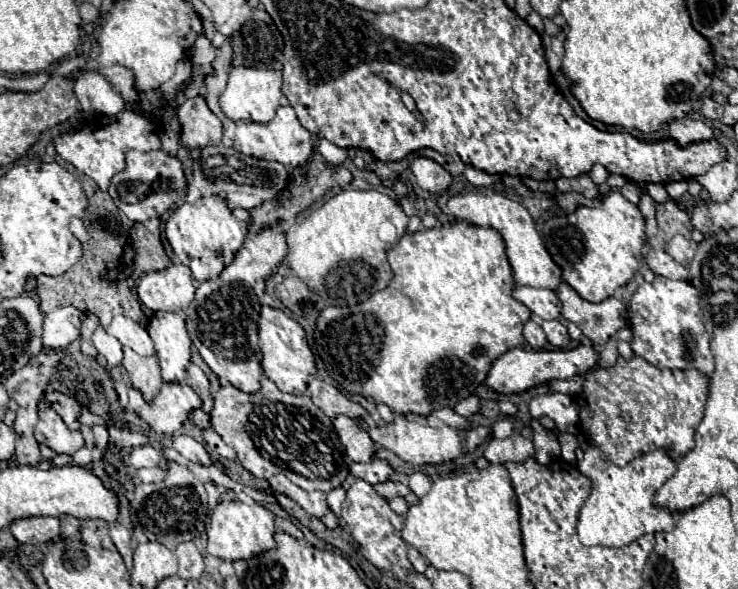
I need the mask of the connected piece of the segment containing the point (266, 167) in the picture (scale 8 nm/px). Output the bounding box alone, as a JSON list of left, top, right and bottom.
[193,145,289,209]

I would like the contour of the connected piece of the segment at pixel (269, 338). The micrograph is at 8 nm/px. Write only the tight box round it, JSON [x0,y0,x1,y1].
[257,307,315,395]

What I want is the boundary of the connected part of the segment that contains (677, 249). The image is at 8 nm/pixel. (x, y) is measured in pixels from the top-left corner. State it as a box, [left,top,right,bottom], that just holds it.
[665,235,695,267]

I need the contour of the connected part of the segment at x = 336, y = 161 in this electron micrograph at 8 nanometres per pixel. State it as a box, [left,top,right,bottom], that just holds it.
[319,139,347,165]

